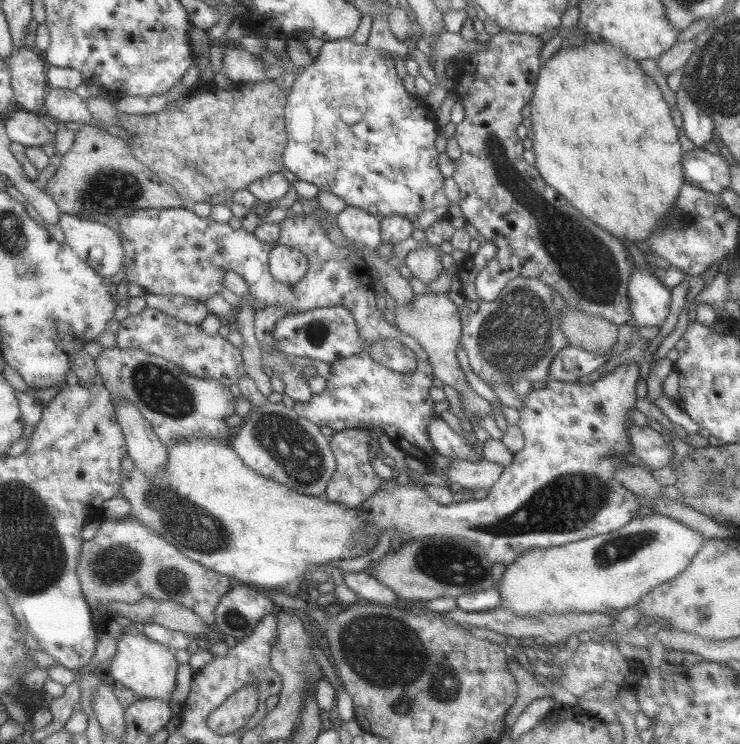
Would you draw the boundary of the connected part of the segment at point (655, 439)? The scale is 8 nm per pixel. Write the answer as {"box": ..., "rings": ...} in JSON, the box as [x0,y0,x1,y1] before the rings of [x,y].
{"box":[627,422,673,469],"rings":[[[631,422],[627,425],[627,436],[631,442],[631,453],[633,453],[645,466],[655,469],[667,465],[673,448],[667,445],[661,434],[650,427],[642,427]]]}

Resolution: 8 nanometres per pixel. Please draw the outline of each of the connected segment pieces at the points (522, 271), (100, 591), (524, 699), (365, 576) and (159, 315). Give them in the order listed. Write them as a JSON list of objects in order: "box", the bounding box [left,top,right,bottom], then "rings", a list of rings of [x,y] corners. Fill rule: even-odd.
[{"box":[451,30,634,326],"rings":[[[501,30],[500,32],[491,35],[488,41],[485,41],[485,47],[471,53],[465,53],[463,58],[457,62],[455,73],[453,73],[451,78],[453,82],[452,90],[454,91],[457,100],[463,104],[465,110],[463,121],[455,125],[455,132],[453,133],[453,137],[457,140],[461,152],[460,157],[455,161],[455,170],[451,176],[459,189],[459,200],[457,203],[459,209],[461,209],[461,213],[463,213],[465,222],[472,225],[473,228],[477,230],[477,233],[481,235],[480,240],[489,241],[496,247],[496,255],[494,258],[477,274],[475,281],[476,294],[480,300],[491,303],[496,300],[501,294],[501,290],[503,290],[513,278],[537,278],[538,280],[545,282],[546,286],[557,291],[557,293],[561,295],[566,306],[571,307],[571,309],[577,309],[593,316],[599,316],[618,326],[631,319],[629,298],[626,289],[634,265],[629,252],[626,251],[626,248],[623,247],[620,240],[615,236],[611,236],[609,232],[596,226],[588,219],[585,219],[583,215],[571,206],[569,201],[566,201],[554,188],[545,184],[545,181],[541,178],[541,175],[534,165],[527,164],[523,159],[523,156],[521,156],[524,150],[522,141],[519,140],[515,134],[517,124],[526,122],[521,117],[520,112],[521,108],[531,100],[534,82],[537,80],[537,75],[541,66],[539,54],[541,54],[541,46],[543,46],[545,40],[546,36],[533,36],[531,34],[525,34],[525,32],[507,32]]]},{"box":[78,514,234,630],"rings":[[[133,514],[121,520],[106,518],[101,523],[95,536],[83,545],[78,574],[100,630],[105,628],[110,615],[101,611],[101,606],[111,602],[135,604],[145,597],[180,602],[213,624],[217,620],[217,605],[231,591],[234,580],[189,558]]]},{"box":[505,655,547,727],"rings":[[[507,655],[507,663],[509,670],[515,678],[517,684],[517,695],[514,699],[513,705],[509,710],[508,717],[505,718],[505,725],[509,727],[513,725],[519,714],[529,705],[533,700],[547,698],[547,687],[535,681],[534,676],[526,671],[517,660]]]},{"box":[344,570,402,604],"rings":[[[365,570],[347,572],[344,576],[347,586],[355,591],[361,600],[369,600],[369,603],[375,604],[397,604],[397,600],[402,600],[395,590]]]},{"box":[115,296,248,386],"rings":[[[145,296],[129,298],[125,304],[130,310],[130,315],[121,321],[121,327],[115,333],[117,346],[120,348],[146,351],[176,363],[193,376],[215,378],[227,386],[238,385],[241,377],[248,374],[242,350],[235,348],[235,344],[231,344],[226,337],[223,338],[218,333],[207,334],[203,331],[203,325],[189,324],[161,309],[149,307]]]}]

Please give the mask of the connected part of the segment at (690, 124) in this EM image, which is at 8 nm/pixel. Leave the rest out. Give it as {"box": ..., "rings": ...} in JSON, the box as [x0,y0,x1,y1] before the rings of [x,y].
{"box":[676,89,713,149],"rings":[[[683,89],[676,90],[676,107],[682,118],[684,135],[693,144],[693,148],[701,149],[705,142],[713,140],[713,121],[699,110]]]}

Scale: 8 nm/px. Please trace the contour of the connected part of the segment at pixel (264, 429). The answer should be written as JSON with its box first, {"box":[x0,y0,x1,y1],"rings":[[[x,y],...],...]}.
{"box":[232,400,338,497],"rings":[[[268,400],[263,406],[253,407],[252,413],[241,423],[232,443],[247,466],[313,497],[326,492],[338,469],[332,438],[325,436],[317,423],[303,418],[294,407],[287,408],[283,403]]]}

